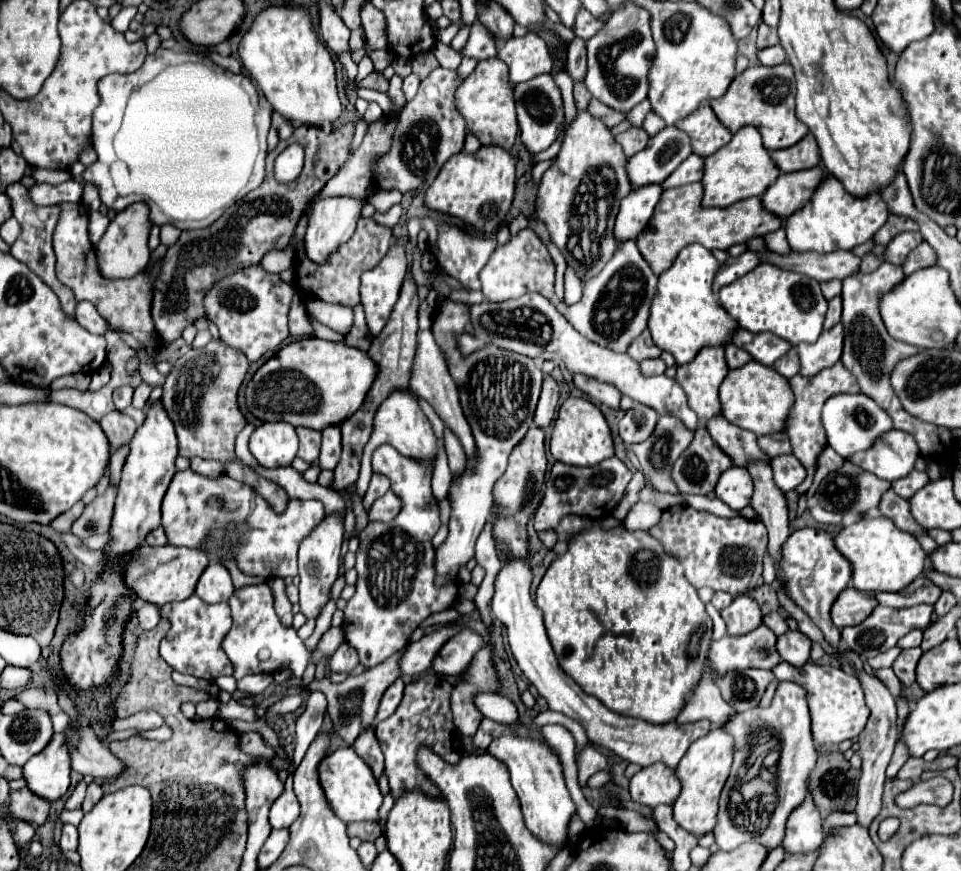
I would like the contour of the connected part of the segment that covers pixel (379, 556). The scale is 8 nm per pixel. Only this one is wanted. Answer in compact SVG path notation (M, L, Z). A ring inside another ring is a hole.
M381 445L381 447L377 447L377 449L373 451L373 473L381 473L381 475L385 475L385 477L391 481L391 489L393 489L393 491L397 493L397 497L401 497L401 501L403 501L403 509L401 509L401 513L399 513L393 521L389 521L389 523L379 523L379 521L367 523L367 525L359 531L359 541L361 541L361 543L359 543L357 565L355 565L357 573L359 573L359 577L357 577L357 593L351 597L351 601L347 601L347 607L345 607L343 637L345 637L345 643L351 645L351 647L357 651L359 663L361 663L365 669L371 669L371 667L383 663L383 661L389 659L393 653L399 653L403 647L409 645L409 635L411 635L431 613L445 611L445 609L453 607L453 603L459 599L459 583L457 583L457 581L455 581L455 583L449 583L449 585L435 585L435 547L433 547L431 539L433 539L433 535L437 533L441 521L439 521L437 499L435 499L433 493L431 493L431 471L429 471L429 467L433 467L433 465L425 465L425 461L413 461L413 457L401 457L401 453L397 453L397 451L395 451L393 447L389 447L389 445Z

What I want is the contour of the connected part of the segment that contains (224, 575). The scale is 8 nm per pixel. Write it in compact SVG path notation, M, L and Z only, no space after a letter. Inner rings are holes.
M209 563L199 577L195 593L205 603L227 601L233 593L233 583L231 583L229 571L221 563Z

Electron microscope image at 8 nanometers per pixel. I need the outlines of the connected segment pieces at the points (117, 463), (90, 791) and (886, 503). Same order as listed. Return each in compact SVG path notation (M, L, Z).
M121 447L121 449L113 451L113 455L111 455L111 481L115 481L115 485L119 483L121 469L123 469L127 453L129 453L129 447Z
M93 781L93 783L89 783L89 787L87 787L87 795L85 795L85 801L83 801L83 805L81 805L83 813L89 813L89 811L93 809L93 805L95 805L101 797L103 797L101 787L99 787L95 781Z
M889 489L889 491L883 495L883 499L881 499L881 503L879 503L879 511L881 511L881 515L893 519L893 523L895 523L899 529L903 529L903 531L907 531L907 533L911 533L911 535L925 535L925 533L927 533L927 529L921 529L921 527L915 525L913 515L909 513L909 501L903 499L903 497L897 497L897 495L893 493L893 489Z

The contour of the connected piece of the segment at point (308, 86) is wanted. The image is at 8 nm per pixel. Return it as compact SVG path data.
M277 5L265 7L243 35L239 57L273 109L295 125L307 123L331 129L333 121L341 115L333 57L315 33L313 19L305 9Z

